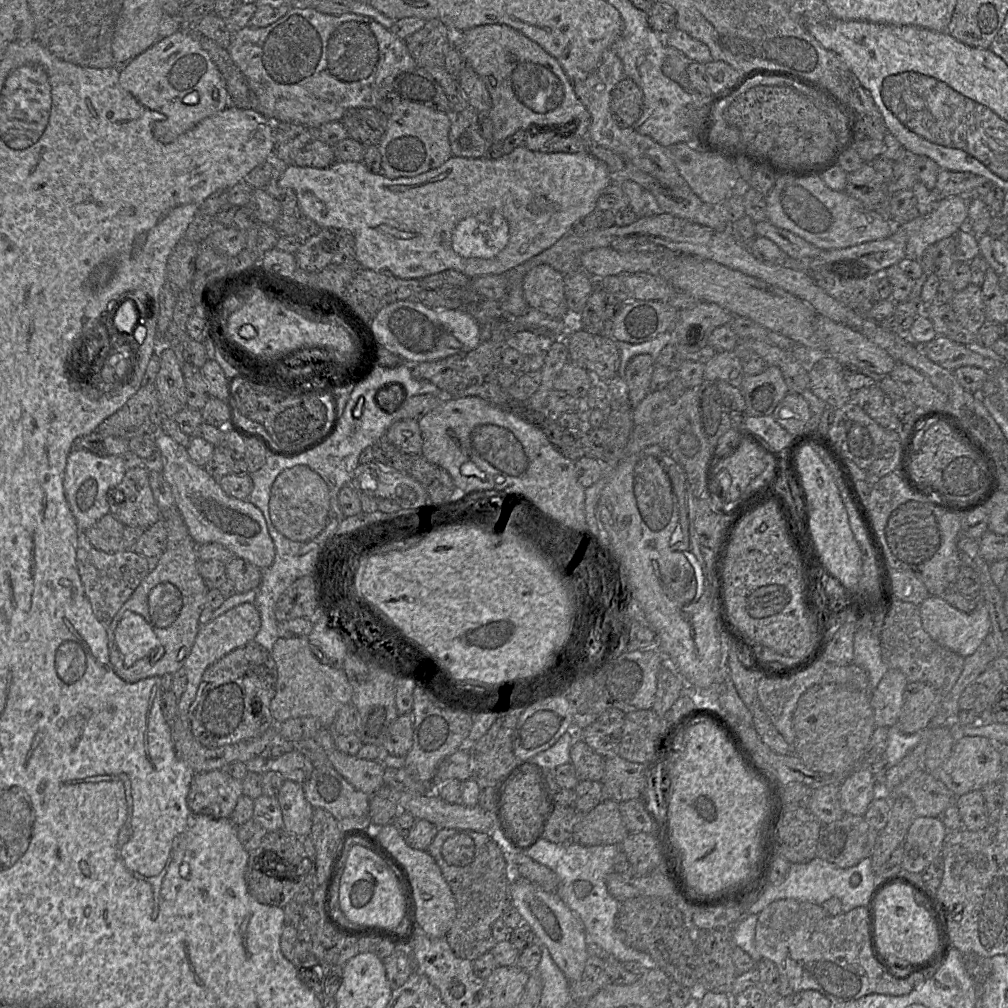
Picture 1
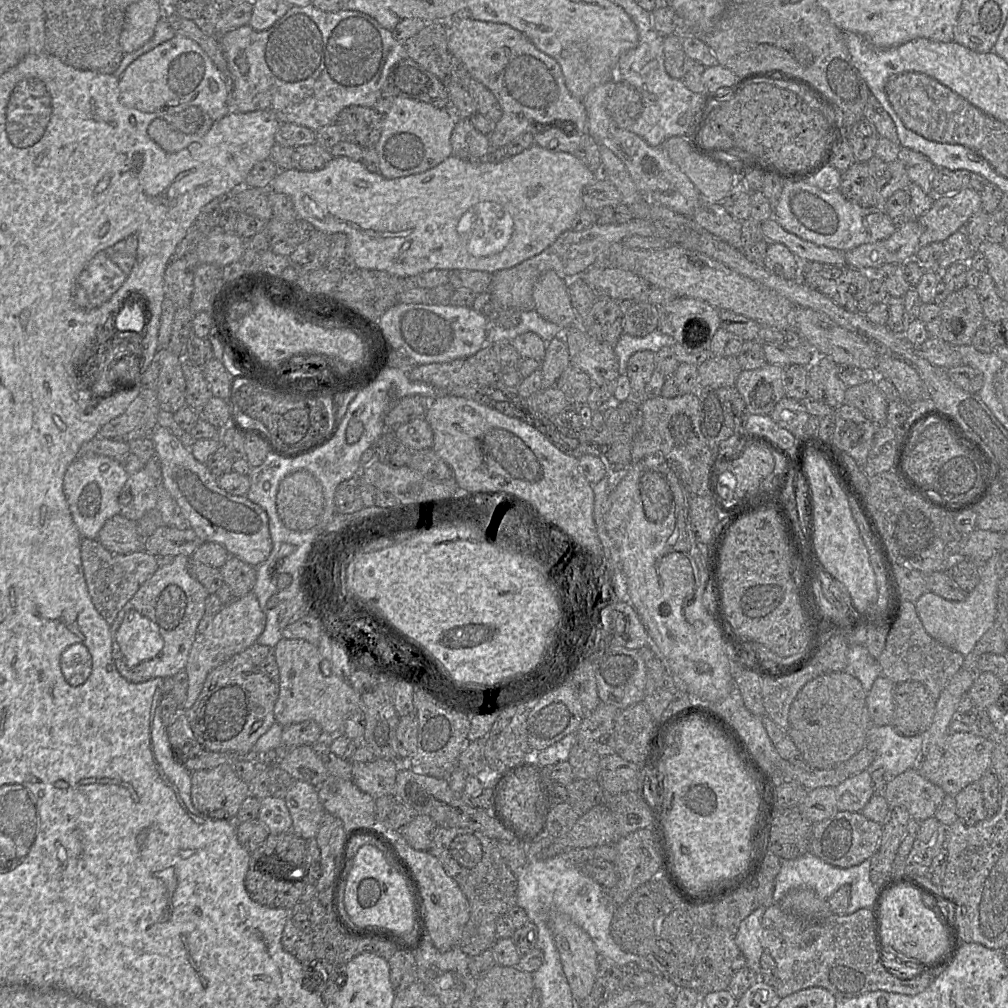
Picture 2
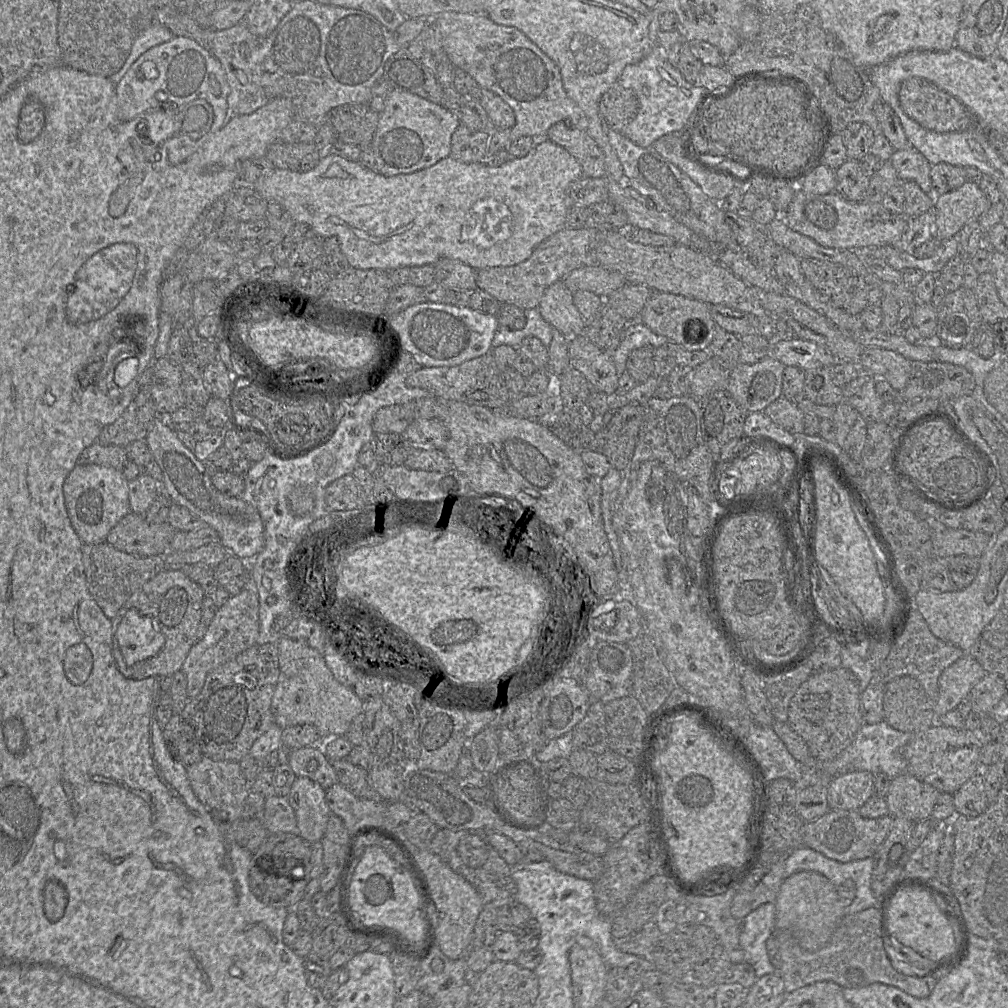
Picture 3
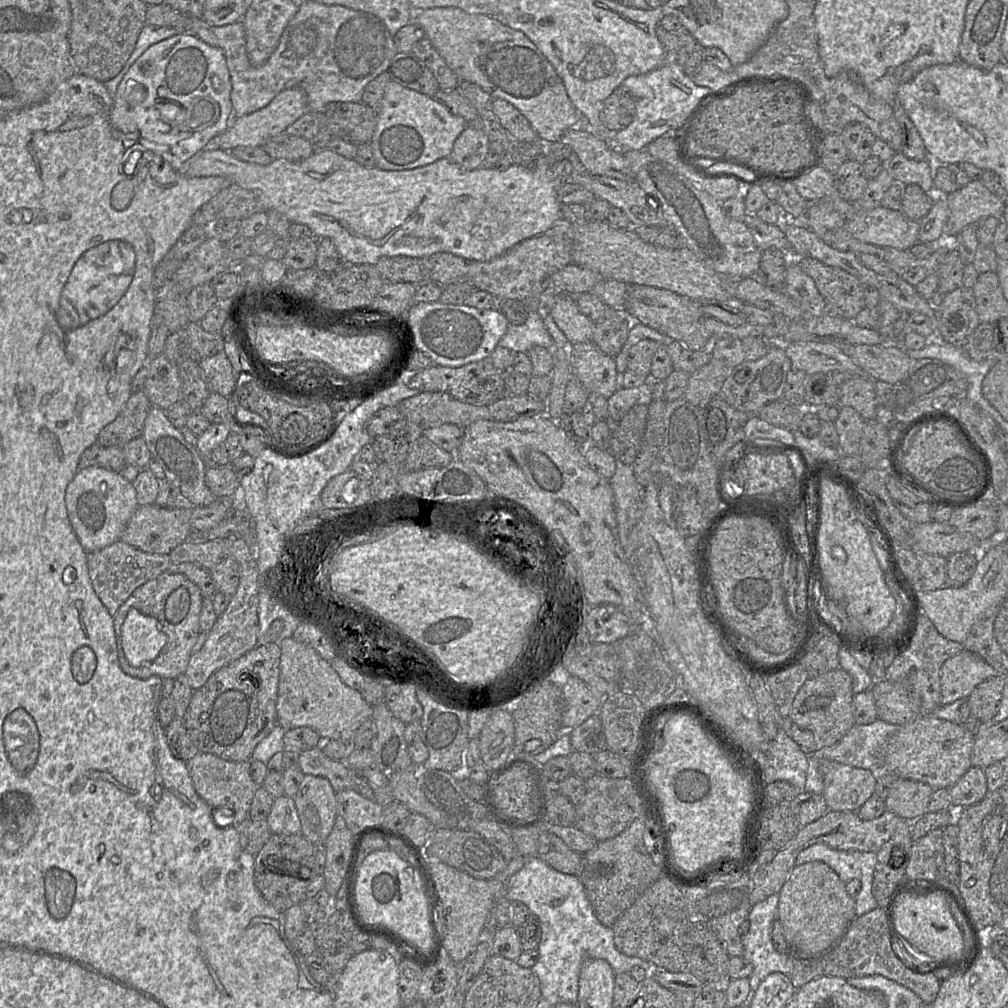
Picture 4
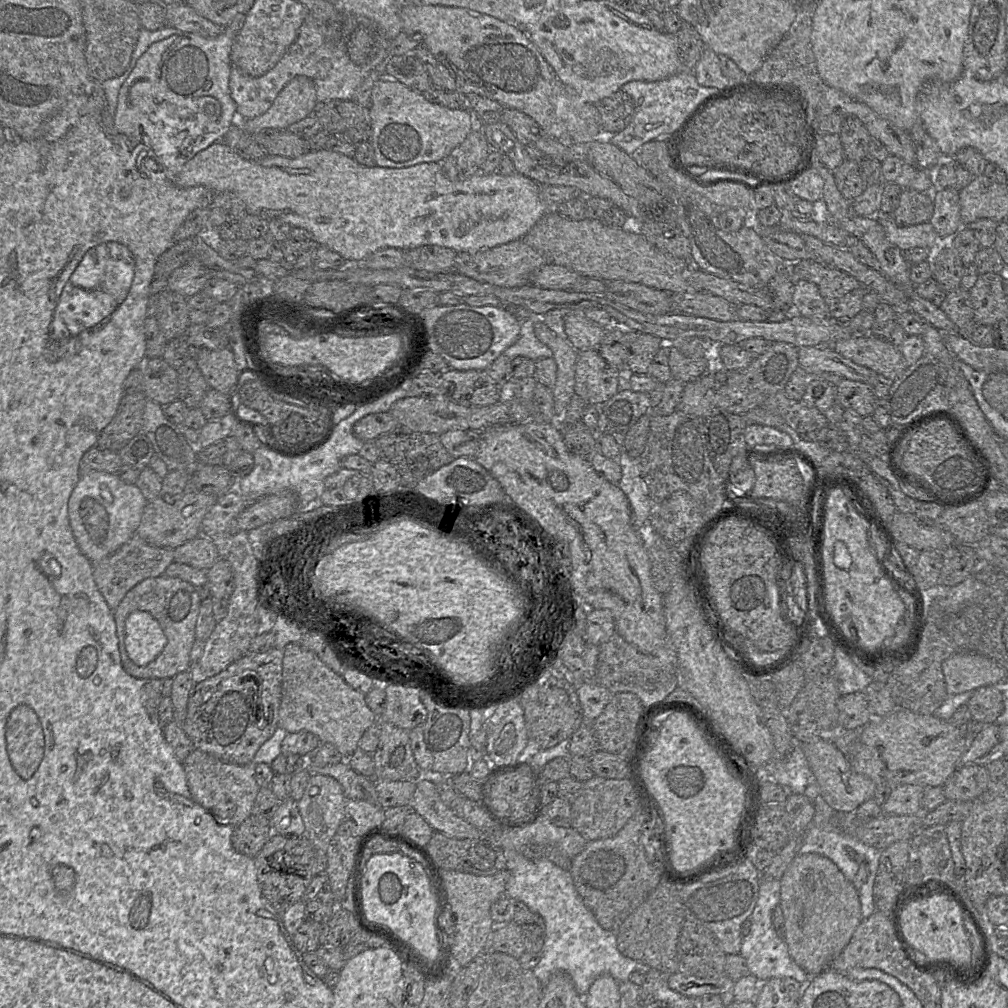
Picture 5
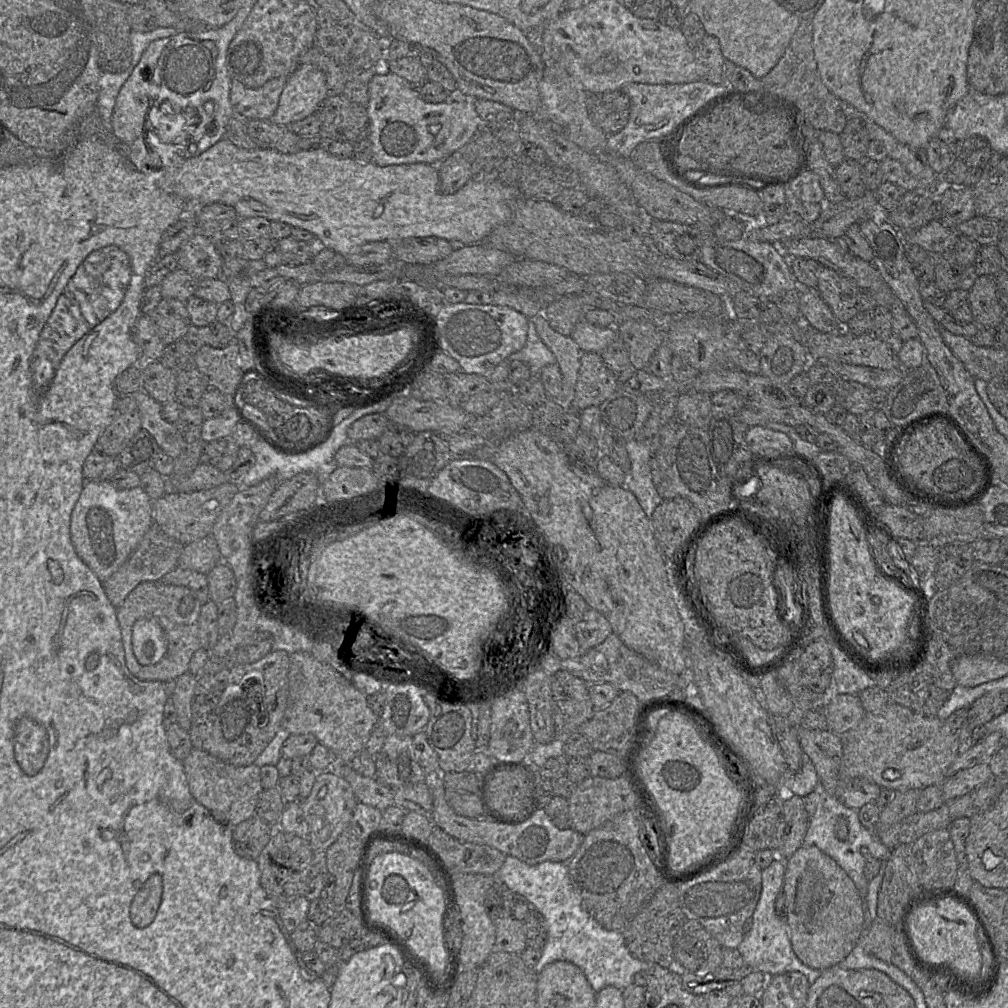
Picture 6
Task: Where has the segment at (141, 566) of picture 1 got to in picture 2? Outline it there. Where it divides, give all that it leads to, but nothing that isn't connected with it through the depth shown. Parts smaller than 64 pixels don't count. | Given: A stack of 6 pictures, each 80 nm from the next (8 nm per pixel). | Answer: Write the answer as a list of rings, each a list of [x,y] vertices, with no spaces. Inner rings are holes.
[[[83,538],[81,541],[81,561],[84,577],[92,602],[111,625],[119,611],[134,596],[140,586],[158,569],[158,558],[145,551],[130,554],[110,552],[97,539]]]

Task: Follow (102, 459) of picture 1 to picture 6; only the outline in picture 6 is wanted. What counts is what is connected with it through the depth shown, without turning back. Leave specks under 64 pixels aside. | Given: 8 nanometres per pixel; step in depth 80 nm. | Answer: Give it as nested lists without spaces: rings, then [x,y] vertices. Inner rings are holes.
[[[110,481],[85,482],[71,514],[71,540],[77,555],[101,582],[118,570],[151,528],[152,503],[140,486],[121,489]]]

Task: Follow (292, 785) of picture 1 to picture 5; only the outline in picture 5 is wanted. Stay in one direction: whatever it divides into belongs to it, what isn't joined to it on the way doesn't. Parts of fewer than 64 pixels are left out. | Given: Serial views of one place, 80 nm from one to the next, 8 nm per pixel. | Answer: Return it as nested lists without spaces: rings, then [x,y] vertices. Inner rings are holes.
[[[322,774],[310,776],[297,807],[304,823],[305,836],[315,849],[327,849],[345,817],[347,801],[337,780]]]

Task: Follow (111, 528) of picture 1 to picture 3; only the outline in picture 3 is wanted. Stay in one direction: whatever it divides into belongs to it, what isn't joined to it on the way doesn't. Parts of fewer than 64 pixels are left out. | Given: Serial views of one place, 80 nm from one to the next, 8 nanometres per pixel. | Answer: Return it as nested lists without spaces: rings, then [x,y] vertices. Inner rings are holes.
[[[130,512],[111,529],[105,542],[133,555],[164,555],[170,551],[175,532],[168,522],[150,524],[144,515]]]

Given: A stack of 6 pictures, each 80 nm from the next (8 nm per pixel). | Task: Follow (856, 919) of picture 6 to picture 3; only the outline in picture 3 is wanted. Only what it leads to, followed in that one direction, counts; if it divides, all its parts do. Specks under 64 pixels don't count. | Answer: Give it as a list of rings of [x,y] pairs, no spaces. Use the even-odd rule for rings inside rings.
[[[801,871],[801,872],[795,873],[795,874],[791,875],[790,877],[784,879],[784,881],[780,887],[780,891],[777,895],[776,901],[775,901],[775,908],[776,908],[776,929],[790,931],[796,938],[798,944],[803,949],[805,949],[809,952],[815,952],[815,951],[822,949],[824,946],[827,945],[827,943],[831,939],[834,931],[836,930],[837,926],[839,925],[841,919],[846,915],[847,907],[844,906],[844,902],[838,896],[837,887],[829,879],[827,879],[825,876],[823,876],[817,872]]]

